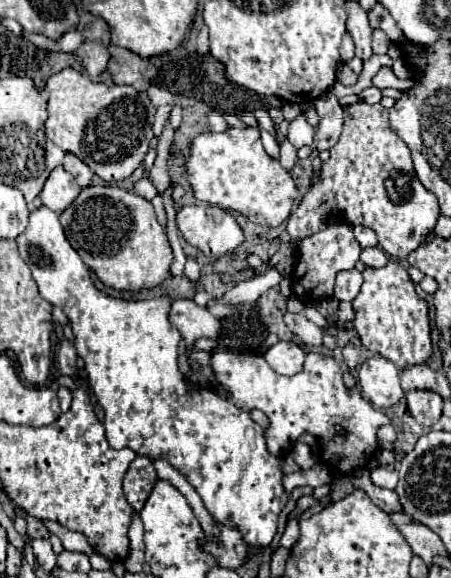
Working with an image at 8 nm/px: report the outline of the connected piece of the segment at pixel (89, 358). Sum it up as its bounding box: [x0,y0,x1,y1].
[16,204,288,546]

